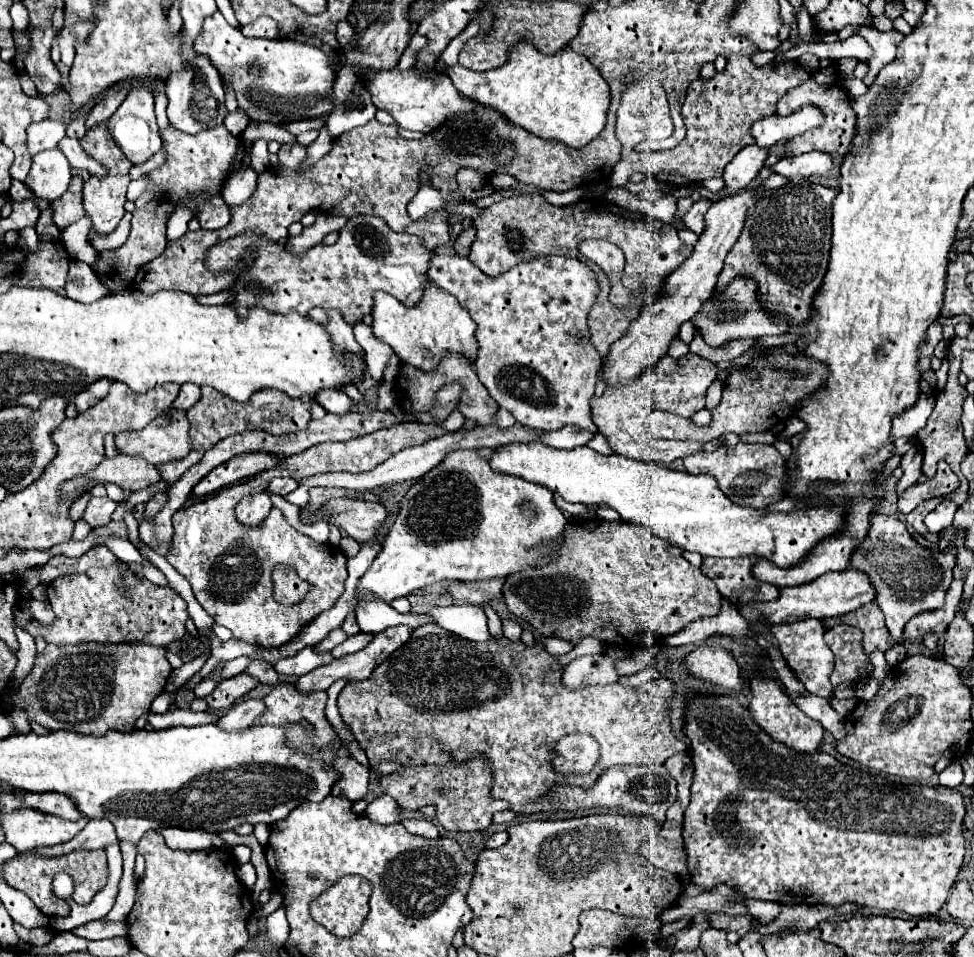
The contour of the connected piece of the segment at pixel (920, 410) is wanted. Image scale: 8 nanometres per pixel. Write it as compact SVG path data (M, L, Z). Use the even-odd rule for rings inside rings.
M921 395L911 411L905 411L903 415L895 415L891 439L915 435L927 423L927 417L931 415L931 411L933 411L933 397Z

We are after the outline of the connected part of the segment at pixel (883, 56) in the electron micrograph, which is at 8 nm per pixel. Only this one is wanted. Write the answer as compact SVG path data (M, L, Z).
M849 25L849 27L843 27L843 29L837 33L837 37L839 37L839 39L847 39L847 37L851 37L851 35L855 35L855 33L857 33L857 35L863 35L863 37L867 39L867 43L873 47L873 57L867 61L871 69L869 69L867 77L863 79L865 85L871 85L873 79L877 77L879 69L895 59L895 47L897 47L897 43L899 43L897 39L901 39L901 37L905 37L905 35L899 33L897 29L891 29L891 31L883 33L883 31L875 29L875 27Z

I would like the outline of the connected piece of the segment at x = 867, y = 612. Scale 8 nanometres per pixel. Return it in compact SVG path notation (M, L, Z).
M865 603L863 607L843 615L843 617L823 619L823 625L827 629L831 629L831 627L835 627L839 623L855 625L857 629L861 629L861 633L863 633L863 649L865 649L867 655L871 655L871 651L887 651L887 649L891 649L893 645L899 643L887 631L887 627L883 623L883 613L879 611L879 607L875 603Z

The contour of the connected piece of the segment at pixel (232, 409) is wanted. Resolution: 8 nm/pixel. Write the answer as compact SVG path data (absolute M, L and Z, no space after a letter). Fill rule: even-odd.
M201 387L201 393L203 395L195 403L195 407L191 407L187 411L187 417L191 421L191 437L193 437L191 453L185 459L157 465L161 471L161 479L167 481L169 485L173 485L191 465L199 463L207 449L211 449L215 443L219 443L221 439L225 439L229 435L237 435L247 429L261 429L261 431L267 431L273 435L293 433L293 431L305 429L311 419L309 417L309 407L313 403L311 399L291 399L289 395L283 395L283 391L275 391L275 389L263 389L255 395L251 395L251 399L247 403L235 403L233 399L227 399L227 395L215 391L213 387Z

